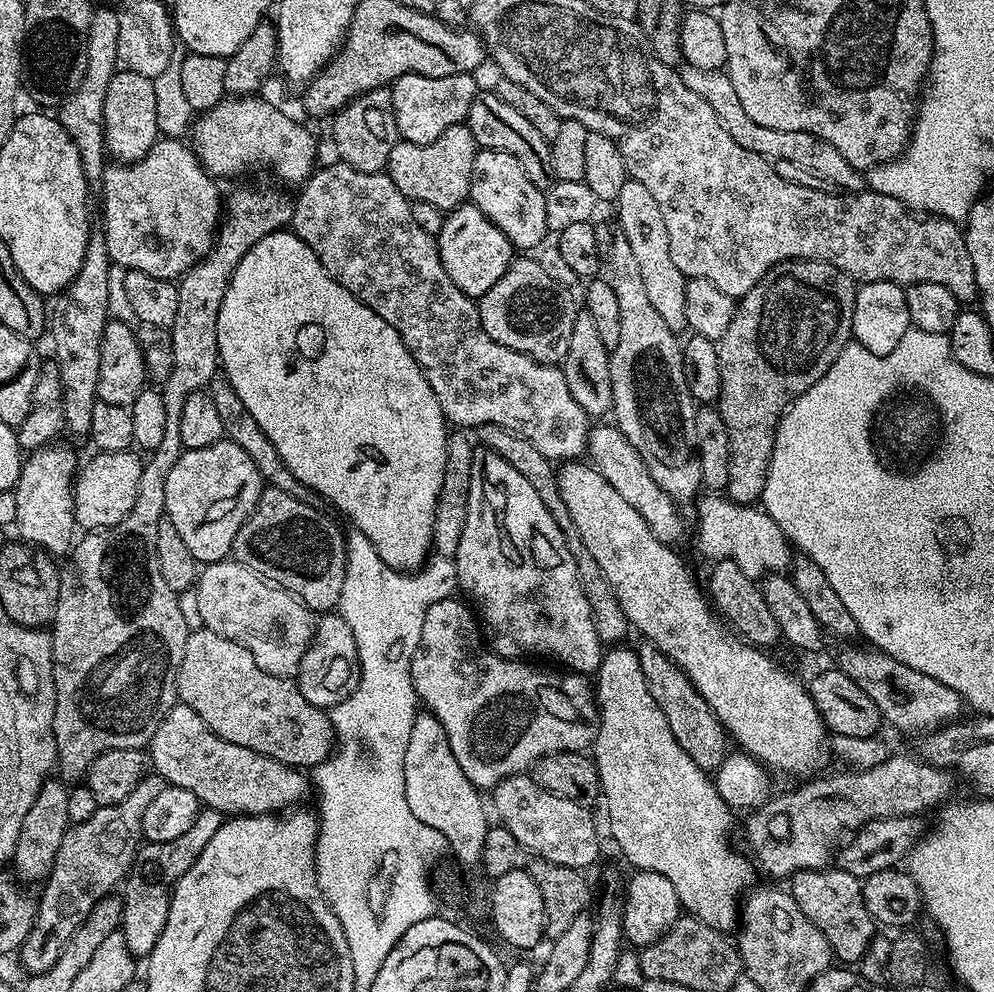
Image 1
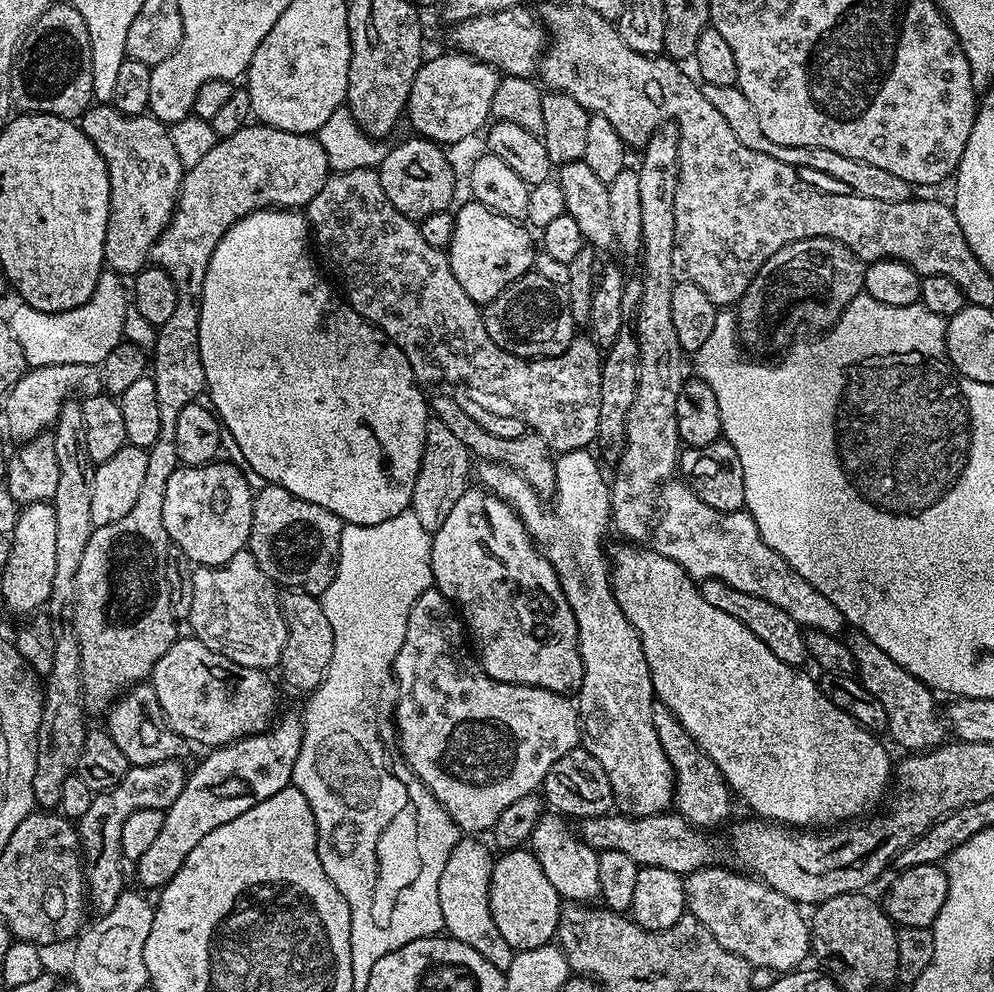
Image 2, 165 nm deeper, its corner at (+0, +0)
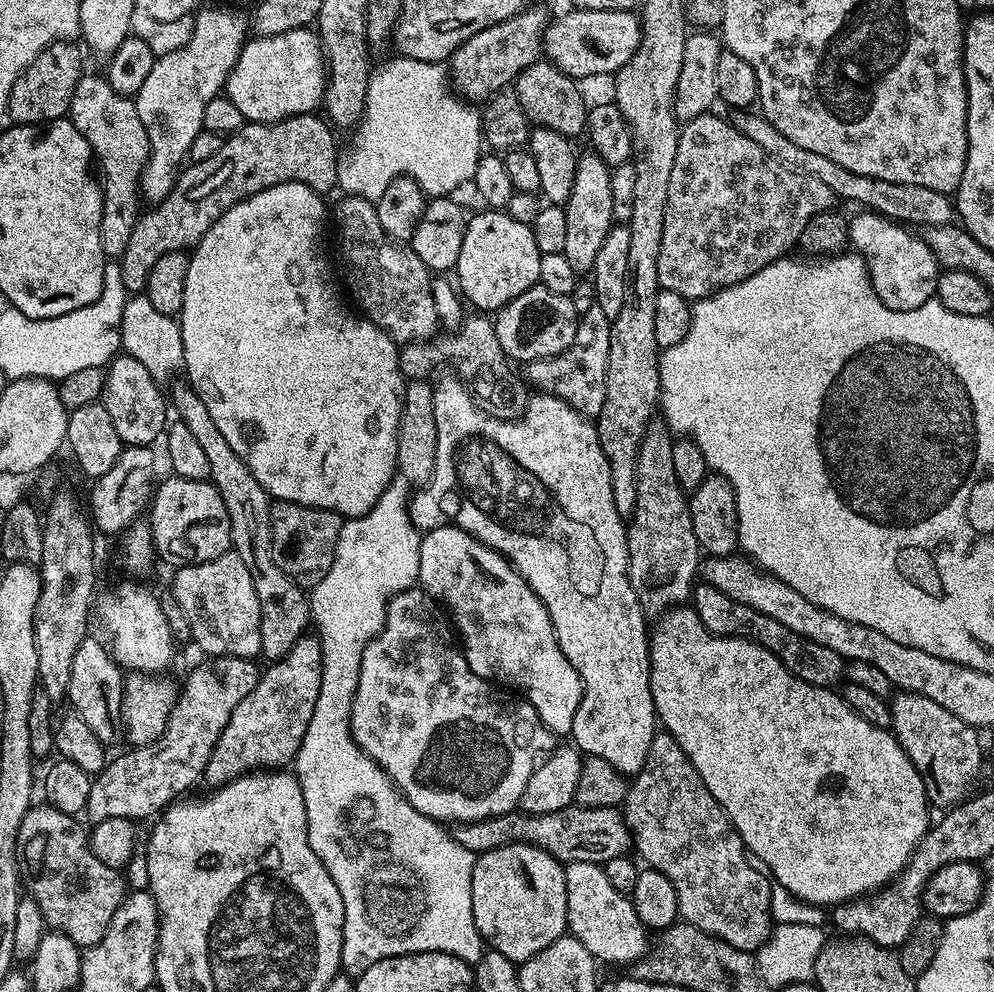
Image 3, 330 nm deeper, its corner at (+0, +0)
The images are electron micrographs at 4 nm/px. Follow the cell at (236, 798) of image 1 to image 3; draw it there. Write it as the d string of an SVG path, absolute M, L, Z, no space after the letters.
M85 636L78 654L74 656L74 670L70 672L67 697L72 700L74 711L86 721L86 726L90 726L90 730L94 730L100 740L111 742L116 731L122 728L125 673L116 663L105 641L95 640L94 636Z

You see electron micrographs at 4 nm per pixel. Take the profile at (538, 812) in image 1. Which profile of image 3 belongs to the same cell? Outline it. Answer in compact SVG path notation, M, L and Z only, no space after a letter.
M573 862L564 865L564 877L566 878L566 906L568 907L568 927L567 931L590 950L590 954L595 956L597 961L608 964L625 964L631 966L636 961L643 958L650 948L650 940L646 935L646 929L636 916L636 911L631 899L625 893L614 890L610 886L610 881L606 879L603 867L590 862Z

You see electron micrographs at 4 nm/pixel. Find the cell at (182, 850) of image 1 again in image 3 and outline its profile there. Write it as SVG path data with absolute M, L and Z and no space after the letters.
M305 634L280 660L273 660L263 669L258 686L238 702L234 714L230 714L230 722L226 722L226 730L222 730L222 738L218 738L218 746L214 746L214 754L210 754L210 762L206 762L202 780L206 785L223 786L239 776L257 770L280 770L295 761L298 750L302 746L302 738L306 738L306 726L310 726L310 718L314 715L314 702L318 702L318 690L322 686L322 650L320 637L316 634Z

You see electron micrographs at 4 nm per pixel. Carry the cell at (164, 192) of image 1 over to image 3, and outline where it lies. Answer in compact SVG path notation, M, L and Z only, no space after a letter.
M85 74L80 77L78 86L74 86L74 98L70 102L68 116L82 138L86 138L93 157L98 161L104 189L100 227L102 250L105 257L119 258L130 242L132 227L142 212L141 176L150 154L146 126L142 126L142 118L138 118L135 99L115 92L103 75Z

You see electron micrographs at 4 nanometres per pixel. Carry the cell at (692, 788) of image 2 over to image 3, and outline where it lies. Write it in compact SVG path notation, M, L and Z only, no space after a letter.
M657 731L650 742L646 762L631 781L622 811L628 831L632 833L635 851L640 851L639 859L647 867L666 874L666 878L674 882L674 894L678 894L680 907L679 919L683 923L692 924L706 934L717 936L719 940L724 940L743 952L755 953L767 942L774 927L773 885L759 867L752 868L753 861L746 855L738 830L728 821L728 815L724 813L714 794L706 790L698 770L694 770L690 758L686 758L682 746L678 746L669 732Z

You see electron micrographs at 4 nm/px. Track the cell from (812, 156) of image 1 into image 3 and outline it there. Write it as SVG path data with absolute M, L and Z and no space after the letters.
M740 110L735 113L734 126L750 142L758 142L766 154L770 154L776 160L787 164L789 168L797 172L805 172L818 182L830 186L833 197L849 200L852 204L860 204L861 209L869 212L878 212L882 216L889 216L905 226L923 226L924 228L937 228L953 223L954 200L951 195L938 190L926 190L926 186L914 186L913 184L895 184L886 182L882 178L870 178L866 174L854 174L854 170L846 170L846 166L838 166L838 162L830 162L830 158L822 158L822 154L814 154L810 150L802 150L802 146L794 146L786 134L778 134L774 126L762 114L752 110Z

